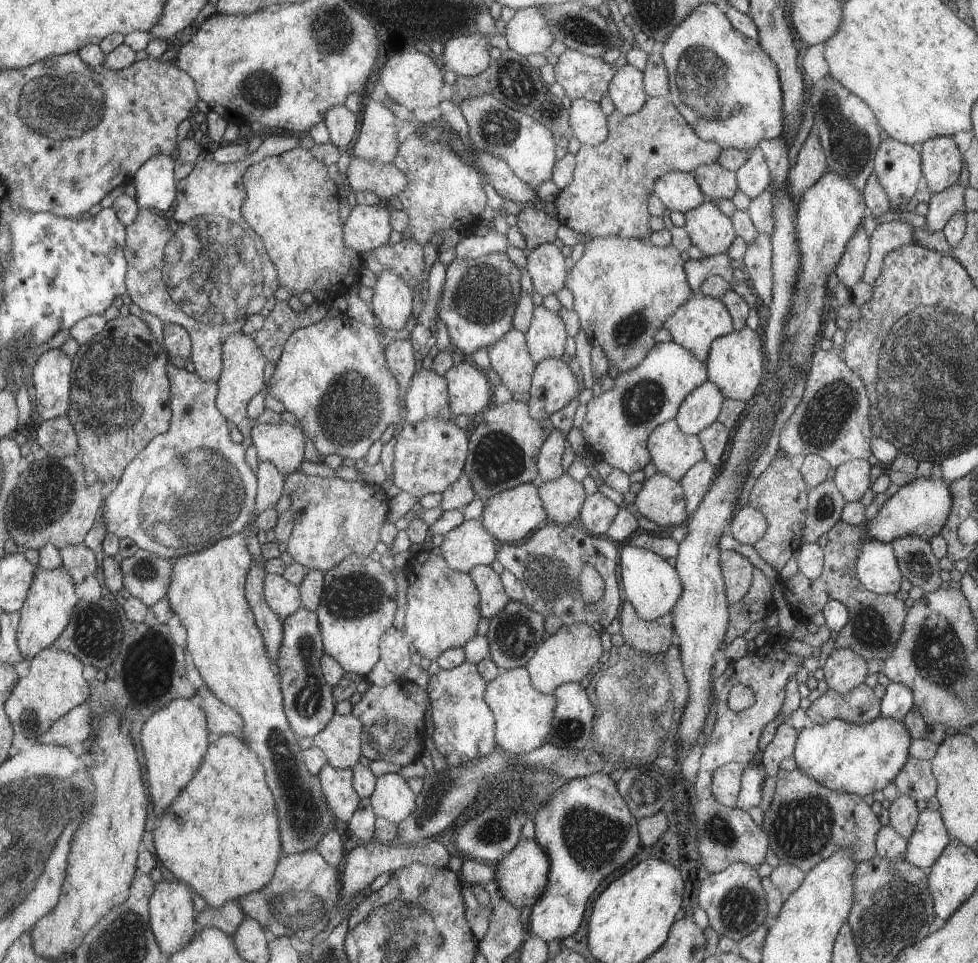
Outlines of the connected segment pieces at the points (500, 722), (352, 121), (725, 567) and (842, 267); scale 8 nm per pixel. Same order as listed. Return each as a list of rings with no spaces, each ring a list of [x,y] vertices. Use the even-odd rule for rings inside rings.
[[[528,669],[502,671],[494,681],[488,681],[484,698],[496,718],[498,747],[510,753],[528,753],[546,743],[546,736],[552,729],[556,700],[553,695],[545,695],[532,687]]]
[[[344,103],[334,106],[325,116],[323,124],[329,133],[329,143],[342,151],[346,150],[350,142],[356,138],[358,118],[348,110]]]
[[[734,550],[721,552],[721,572],[724,574],[725,592],[729,603],[738,603],[752,587],[754,566],[748,558]]]
[[[862,226],[861,230],[856,232],[853,239],[850,240],[845,255],[835,268],[836,276],[848,290],[861,282],[862,276],[864,276],[864,264],[869,263],[870,259],[870,254],[868,254],[870,244],[871,239],[868,238],[868,234]]]

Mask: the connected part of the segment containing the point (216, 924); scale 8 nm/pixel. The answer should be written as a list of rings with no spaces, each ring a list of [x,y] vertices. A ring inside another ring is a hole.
[[[229,901],[218,909],[206,907],[204,912],[198,914],[197,922],[200,929],[213,927],[232,937],[245,919],[245,912],[240,909],[237,902]]]

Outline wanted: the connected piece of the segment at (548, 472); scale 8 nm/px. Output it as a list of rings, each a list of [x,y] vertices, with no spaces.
[[[554,428],[549,439],[545,441],[537,460],[537,473],[542,481],[552,481],[566,473],[562,470],[561,459],[566,450],[567,439],[560,430]]]

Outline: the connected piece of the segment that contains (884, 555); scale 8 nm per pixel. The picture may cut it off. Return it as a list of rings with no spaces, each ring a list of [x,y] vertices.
[[[868,539],[862,546],[856,574],[864,589],[878,595],[895,595],[903,577],[893,546],[875,539]]]

